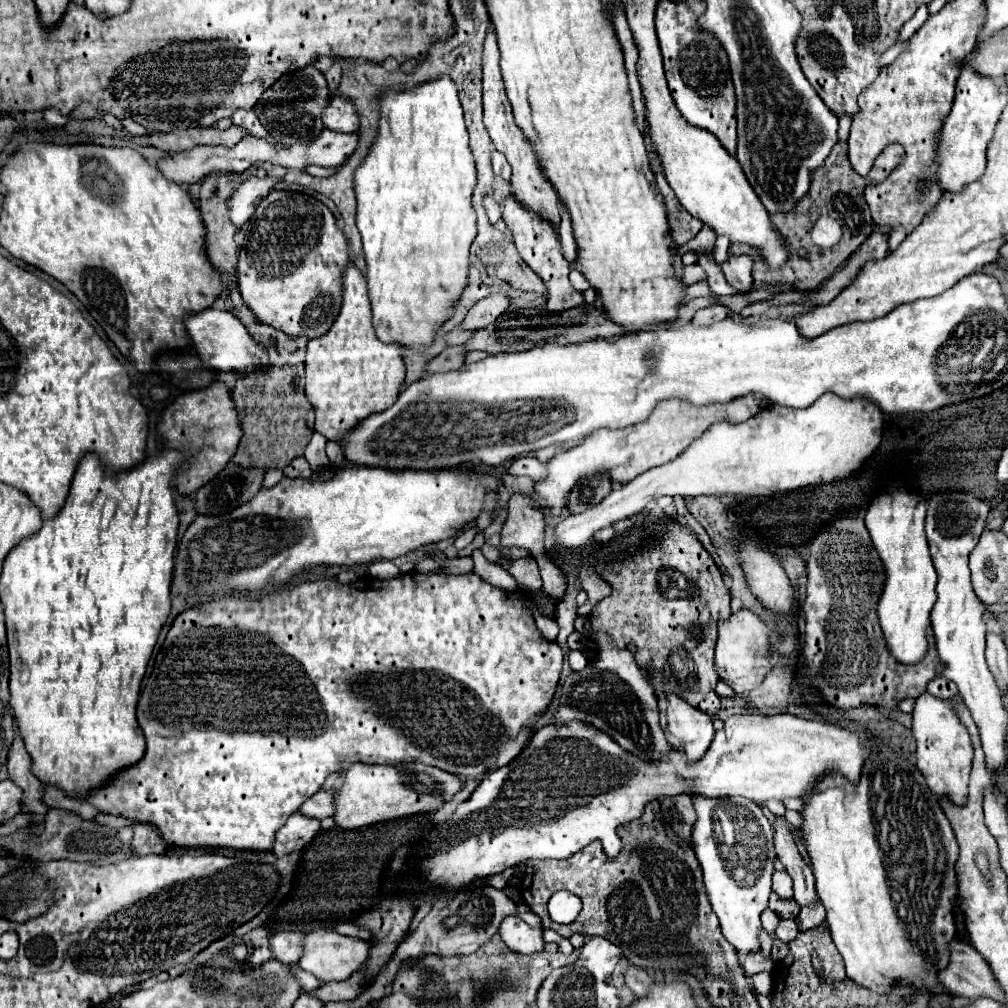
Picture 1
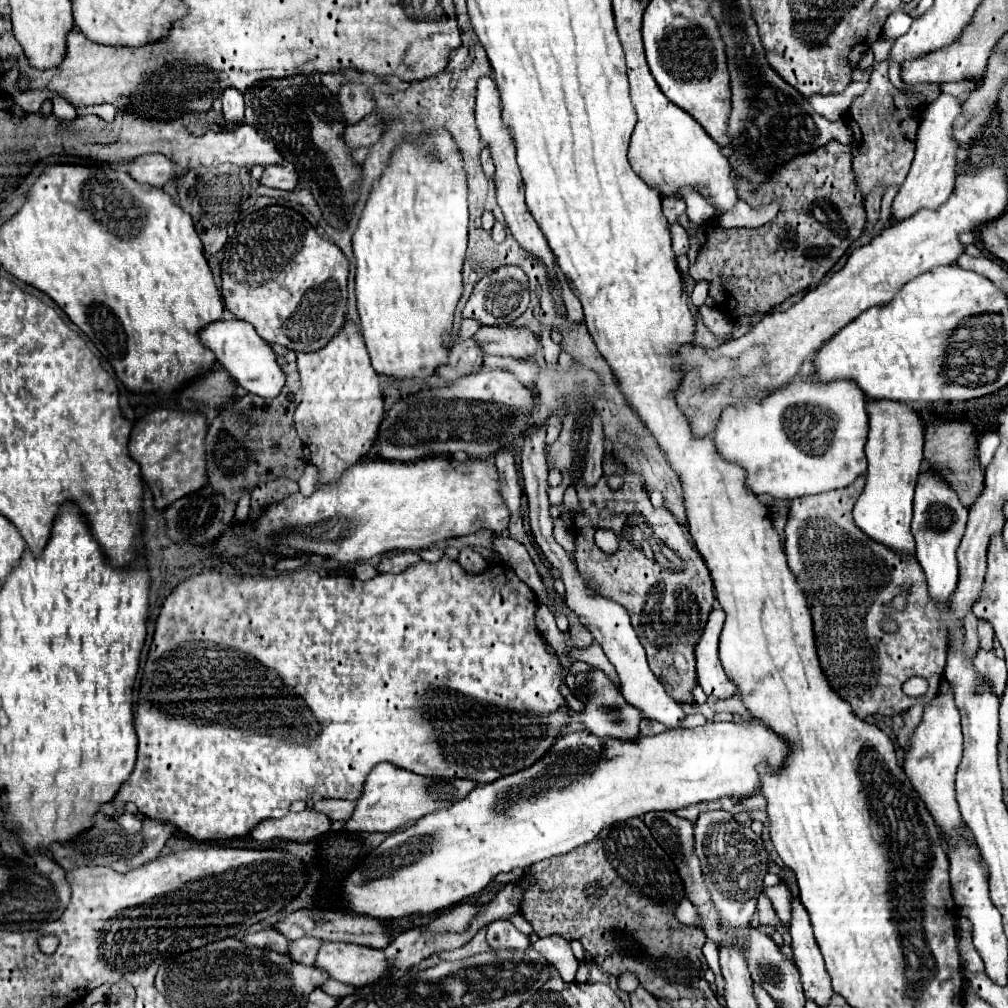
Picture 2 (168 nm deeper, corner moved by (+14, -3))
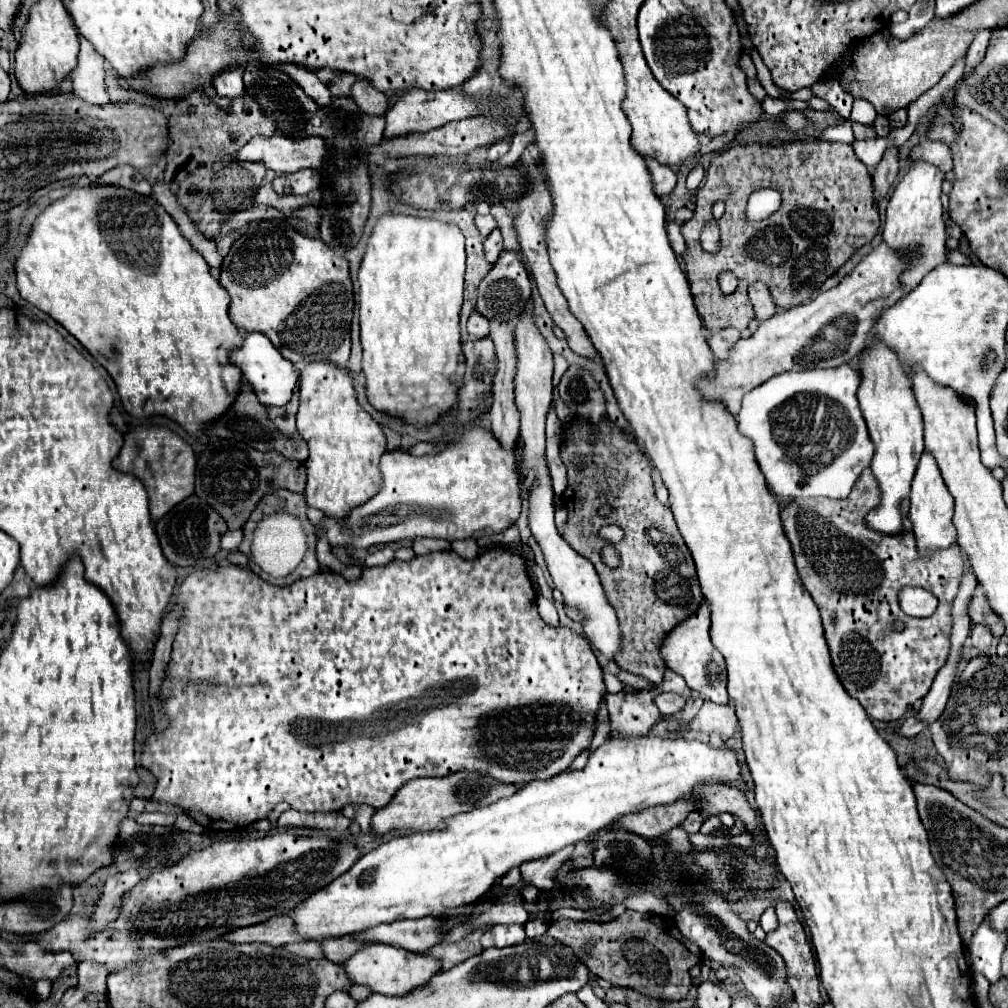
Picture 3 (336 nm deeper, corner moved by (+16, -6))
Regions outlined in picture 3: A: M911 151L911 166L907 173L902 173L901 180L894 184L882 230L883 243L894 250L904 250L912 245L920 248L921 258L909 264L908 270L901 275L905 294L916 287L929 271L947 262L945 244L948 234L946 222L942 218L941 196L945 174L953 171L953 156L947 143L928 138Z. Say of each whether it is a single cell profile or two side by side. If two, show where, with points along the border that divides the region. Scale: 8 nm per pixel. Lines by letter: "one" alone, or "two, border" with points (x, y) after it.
A: two, border (911, 164), (926, 159), (945, 173)

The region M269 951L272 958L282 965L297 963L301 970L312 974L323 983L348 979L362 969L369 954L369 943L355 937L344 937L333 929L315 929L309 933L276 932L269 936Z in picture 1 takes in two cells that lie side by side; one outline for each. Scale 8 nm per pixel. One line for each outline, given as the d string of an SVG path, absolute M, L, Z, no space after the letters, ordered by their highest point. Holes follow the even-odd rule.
M315 929L303 934L301 957L297 965L301 970L312 974L323 983L348 979L354 972L362 969L369 954L369 943L355 937L344 937L333 929Z
M276 932L269 936L269 951L272 958L282 965L290 966L297 963L301 957L301 940L303 934L300 932Z

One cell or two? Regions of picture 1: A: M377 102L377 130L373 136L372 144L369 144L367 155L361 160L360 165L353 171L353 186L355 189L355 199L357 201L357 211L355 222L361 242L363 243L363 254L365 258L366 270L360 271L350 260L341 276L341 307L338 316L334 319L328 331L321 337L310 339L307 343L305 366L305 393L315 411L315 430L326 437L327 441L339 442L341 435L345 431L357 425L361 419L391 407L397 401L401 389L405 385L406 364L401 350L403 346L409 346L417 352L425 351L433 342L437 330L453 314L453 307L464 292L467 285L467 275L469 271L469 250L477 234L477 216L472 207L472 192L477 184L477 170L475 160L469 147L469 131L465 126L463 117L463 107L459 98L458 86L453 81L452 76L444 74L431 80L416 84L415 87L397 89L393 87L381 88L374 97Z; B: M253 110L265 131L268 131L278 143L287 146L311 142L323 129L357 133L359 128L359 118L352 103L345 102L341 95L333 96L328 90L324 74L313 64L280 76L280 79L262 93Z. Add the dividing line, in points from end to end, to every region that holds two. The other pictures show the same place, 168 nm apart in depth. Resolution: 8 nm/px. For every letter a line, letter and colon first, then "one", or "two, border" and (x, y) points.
A: two, border (365, 272), (364, 276), (370, 301), (373, 329), (384, 341), (396, 341), (402, 346)
B: two, border (332, 95), (320, 112), (320, 121), (325, 128)

